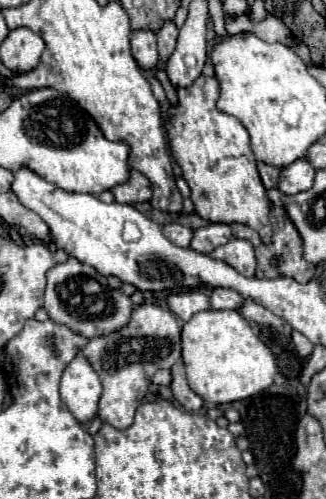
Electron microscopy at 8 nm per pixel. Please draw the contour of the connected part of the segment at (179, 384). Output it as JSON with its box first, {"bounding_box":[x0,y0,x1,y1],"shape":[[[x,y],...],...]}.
{"bounding_box":[171,362,203,412],"shape":[[[177,362],[173,368],[171,368],[171,376],[173,376],[173,382],[171,382],[171,390],[173,390],[173,396],[175,400],[189,412],[197,412],[199,408],[203,408],[203,400],[189,388],[187,380],[185,380],[185,366],[183,362]]]}

